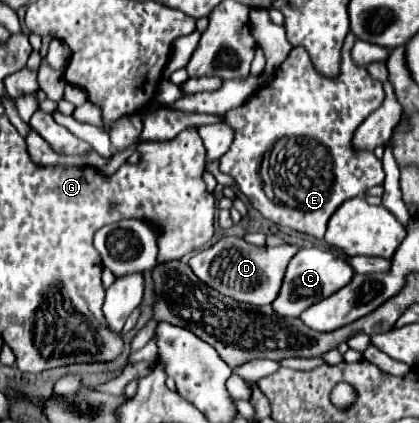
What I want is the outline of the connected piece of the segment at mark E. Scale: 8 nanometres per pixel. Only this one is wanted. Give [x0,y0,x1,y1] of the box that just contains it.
[220,33,384,239]

